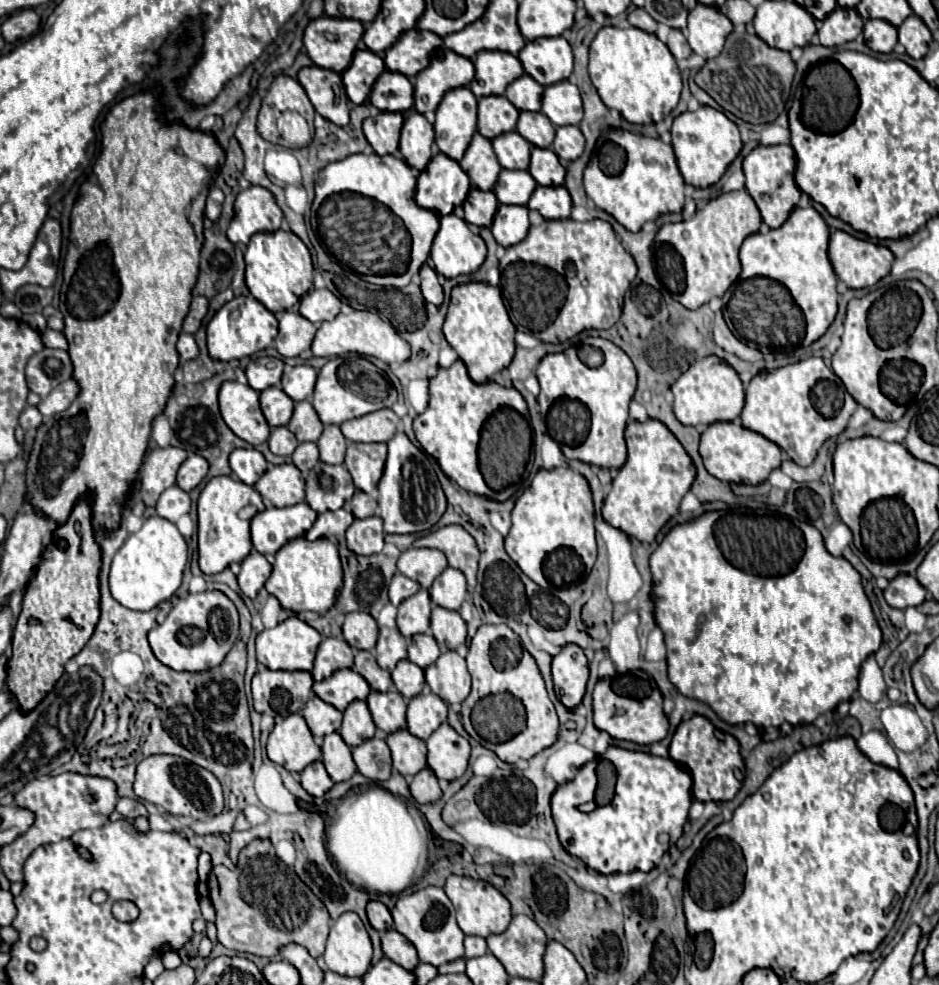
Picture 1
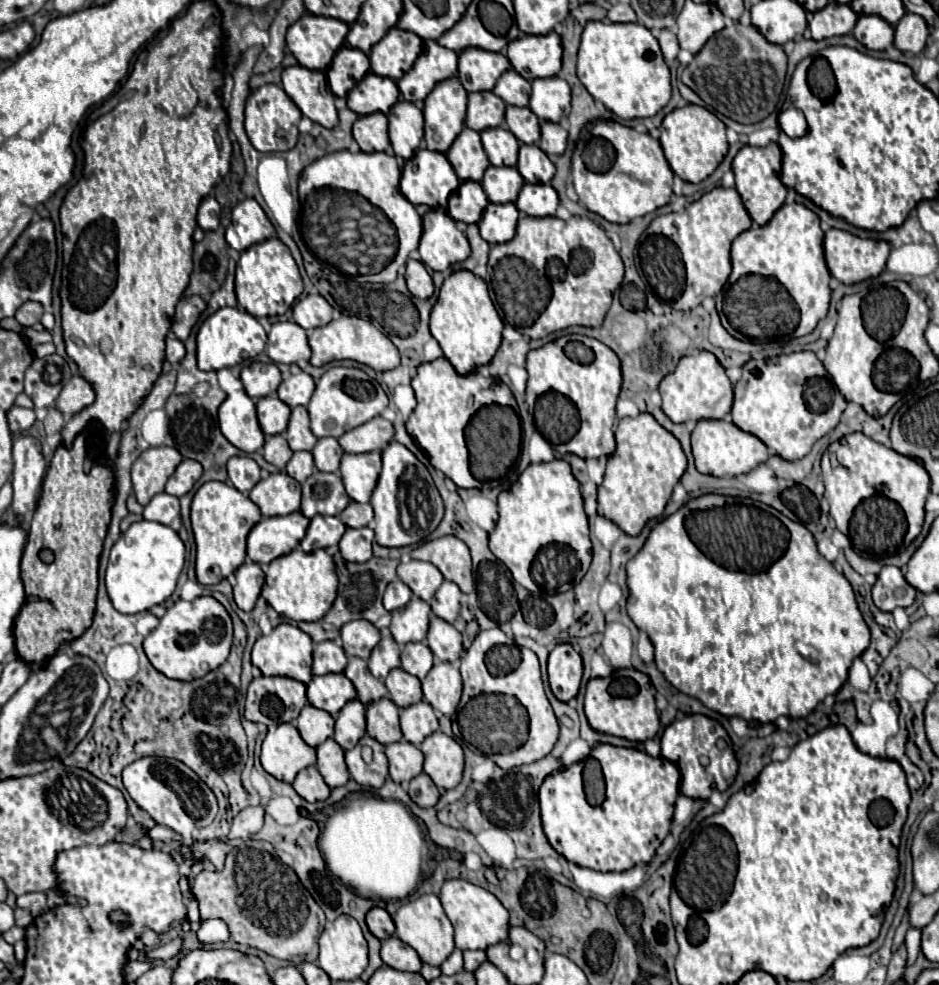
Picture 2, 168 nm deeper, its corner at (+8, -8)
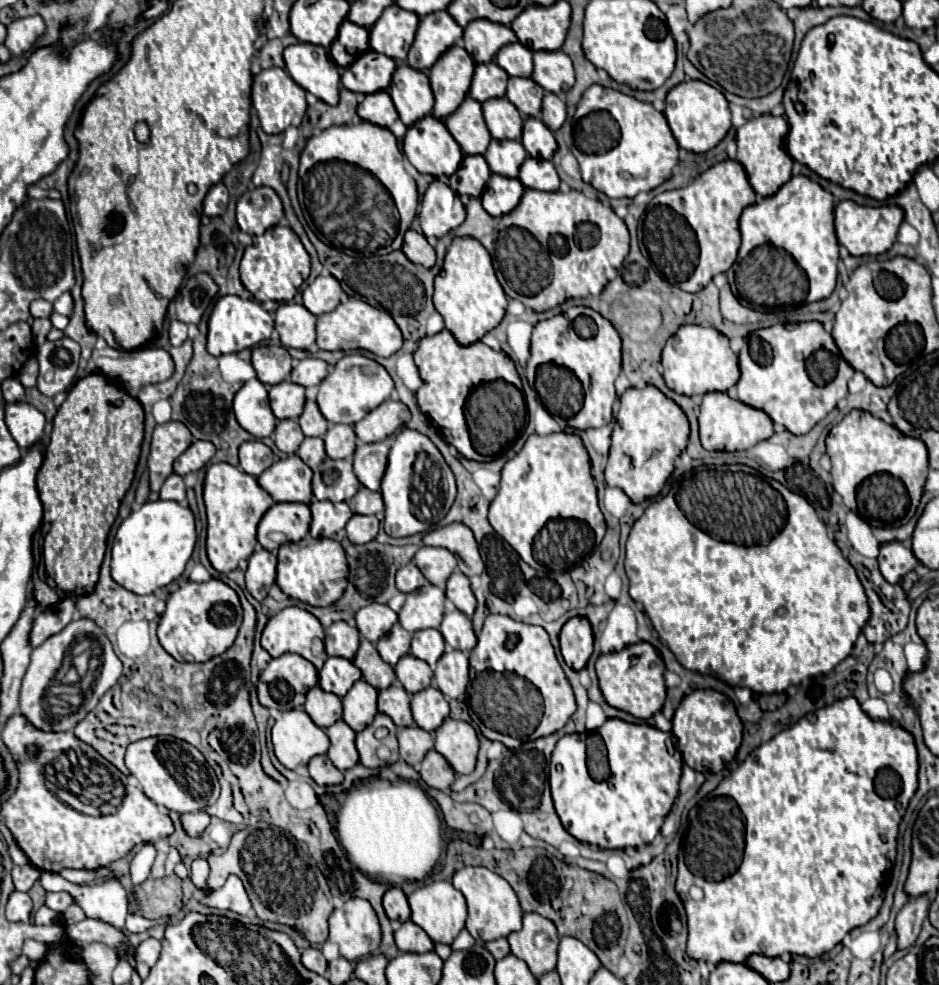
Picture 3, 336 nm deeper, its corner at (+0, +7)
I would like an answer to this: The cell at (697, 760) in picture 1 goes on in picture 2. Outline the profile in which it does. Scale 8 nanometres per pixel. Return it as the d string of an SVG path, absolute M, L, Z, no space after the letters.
M685 715L683 719L675 719L663 731L661 755L677 765L681 773L679 789L691 799L709 799L713 783L725 791L729 787L729 779L735 779L737 775L737 759L727 731L719 721L705 715Z

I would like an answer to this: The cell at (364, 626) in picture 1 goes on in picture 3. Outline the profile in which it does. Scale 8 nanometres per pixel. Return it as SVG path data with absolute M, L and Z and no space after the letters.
M369 604L355 614L355 622L359 634L375 644L397 622L397 614L385 604Z

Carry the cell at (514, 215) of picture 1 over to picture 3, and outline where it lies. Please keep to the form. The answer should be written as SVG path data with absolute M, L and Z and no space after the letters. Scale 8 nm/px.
M491 176L481 196L481 202L483 202L483 208L493 218L499 218L517 208L523 192L525 192L525 186L519 180L505 180L505 176Z

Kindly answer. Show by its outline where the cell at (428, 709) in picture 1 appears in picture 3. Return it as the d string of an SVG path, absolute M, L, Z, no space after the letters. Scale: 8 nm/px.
M429 686L411 696L411 712L419 728L433 732L449 716L449 704L435 686Z

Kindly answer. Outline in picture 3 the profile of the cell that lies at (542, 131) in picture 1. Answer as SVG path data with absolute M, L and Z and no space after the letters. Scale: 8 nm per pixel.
M511 78L507 84L505 98L517 106L517 110L527 118L539 118L541 116L541 104L543 104L543 88L535 84L531 78Z

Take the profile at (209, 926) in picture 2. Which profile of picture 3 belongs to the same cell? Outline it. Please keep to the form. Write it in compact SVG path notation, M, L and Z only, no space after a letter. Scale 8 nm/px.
M229 876L223 888L217 890L207 890L199 902L207 908L217 908L217 910L231 910L235 914L247 916L251 910L247 892L237 876Z

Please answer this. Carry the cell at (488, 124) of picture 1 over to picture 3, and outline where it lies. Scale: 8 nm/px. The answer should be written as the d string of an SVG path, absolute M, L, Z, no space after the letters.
M495 62L493 64L477 64L469 96L477 102L485 102L491 98L503 98L507 80L509 80L507 72L503 68L499 68Z

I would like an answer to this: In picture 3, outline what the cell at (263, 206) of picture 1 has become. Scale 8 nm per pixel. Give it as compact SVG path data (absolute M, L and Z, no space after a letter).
M259 186L251 192L245 192L237 202L237 224L243 232L257 236L267 228L279 224L283 218L283 206L275 190Z

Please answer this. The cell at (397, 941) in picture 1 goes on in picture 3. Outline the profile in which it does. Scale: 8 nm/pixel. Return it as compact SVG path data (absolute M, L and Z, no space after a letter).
M407 920L395 928L395 942L401 952L417 952L417 954L431 952L435 946L433 940L425 934L425 930L419 928L417 924L413 924L411 920Z

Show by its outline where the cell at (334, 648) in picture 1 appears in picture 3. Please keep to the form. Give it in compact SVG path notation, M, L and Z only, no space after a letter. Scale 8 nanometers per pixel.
M333 622L325 628L325 652L329 656L341 656L353 660L359 648L359 632L347 622Z

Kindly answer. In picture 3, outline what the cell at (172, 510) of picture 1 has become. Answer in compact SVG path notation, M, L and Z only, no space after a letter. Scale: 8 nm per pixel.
M171 474L165 484L159 490L159 498L161 500L175 500L175 502L183 502L185 500L185 484L183 478L177 474Z

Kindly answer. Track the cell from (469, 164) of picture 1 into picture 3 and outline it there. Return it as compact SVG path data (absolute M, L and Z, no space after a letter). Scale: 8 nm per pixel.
M467 96L461 108L457 108L457 112L453 112L449 120L445 120L445 126L467 156L487 152L491 134L487 130L487 124L483 120L483 110L481 104L477 104L477 100Z

